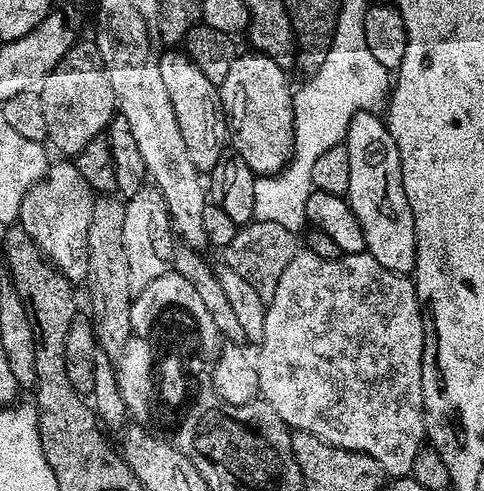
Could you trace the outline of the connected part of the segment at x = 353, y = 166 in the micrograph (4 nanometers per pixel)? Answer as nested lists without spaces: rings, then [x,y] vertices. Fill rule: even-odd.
[[[359,112],[350,120],[343,142],[350,154],[350,186],[346,199],[354,210],[354,218],[358,218],[358,226],[362,226],[366,251],[382,262],[386,270],[412,274],[416,271],[414,214],[410,210],[410,202],[406,202],[406,190],[402,186],[398,146],[394,146],[387,123],[378,117],[376,112]]]

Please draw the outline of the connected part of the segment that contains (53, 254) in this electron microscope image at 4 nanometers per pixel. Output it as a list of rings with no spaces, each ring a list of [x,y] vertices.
[[[53,163],[47,177],[26,194],[20,207],[19,227],[30,234],[49,264],[66,279],[83,281],[88,275],[88,235],[90,214],[94,210],[92,187],[82,178],[75,163]]]

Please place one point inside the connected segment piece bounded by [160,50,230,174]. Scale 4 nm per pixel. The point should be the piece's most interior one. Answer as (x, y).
(196, 100)

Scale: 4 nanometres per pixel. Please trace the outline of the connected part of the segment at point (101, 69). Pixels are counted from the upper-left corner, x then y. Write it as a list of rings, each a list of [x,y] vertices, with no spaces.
[[[91,39],[73,43],[38,91],[42,110],[46,113],[47,143],[53,144],[64,158],[76,157],[92,139],[105,135],[118,112],[110,74],[106,74],[102,54],[98,54],[98,46]]]

